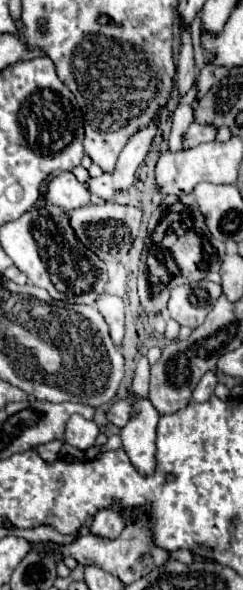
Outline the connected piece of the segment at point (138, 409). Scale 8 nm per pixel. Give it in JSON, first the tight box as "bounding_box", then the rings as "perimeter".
{"bounding_box":[120,391,160,475],"perimeter":[[[128,391],[126,399],[132,399],[132,419],[120,431],[122,447],[128,453],[132,465],[140,473],[150,475],[156,465],[156,425],[160,413],[156,411],[156,407],[152,407],[148,397]]]}

